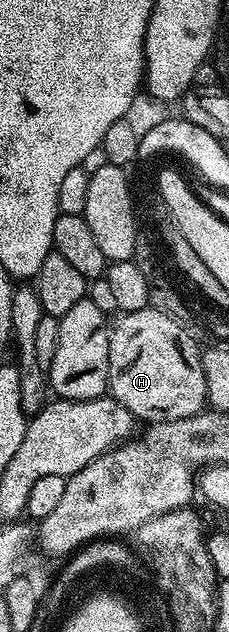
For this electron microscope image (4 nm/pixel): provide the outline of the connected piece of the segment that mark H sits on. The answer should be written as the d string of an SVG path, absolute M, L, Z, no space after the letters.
M139 309L125 313L121 321L111 326L108 334L110 343L110 367L108 368L108 393L118 405L132 413L144 423L157 421L177 421L194 417L205 412L208 405L206 395L206 371L202 367L202 349L196 346L194 338L185 326L180 325L170 315L162 315L157 309Z

